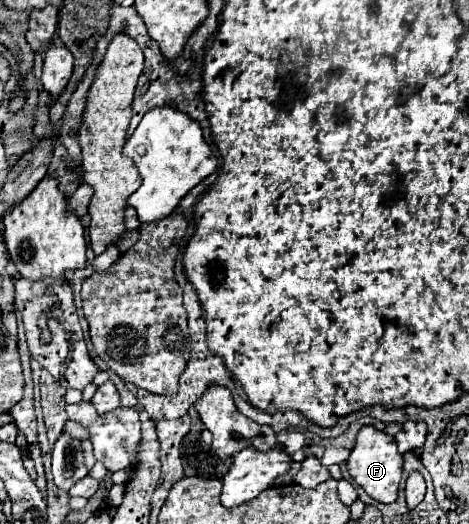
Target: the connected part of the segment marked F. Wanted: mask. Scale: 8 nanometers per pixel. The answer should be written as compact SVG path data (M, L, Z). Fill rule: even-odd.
M362 427L356 437L356 447L348 459L348 473L350 477L376 501L380 503L394 503L398 499L398 485L402 477L404 459L396 449L394 437L378 431L374 427Z

